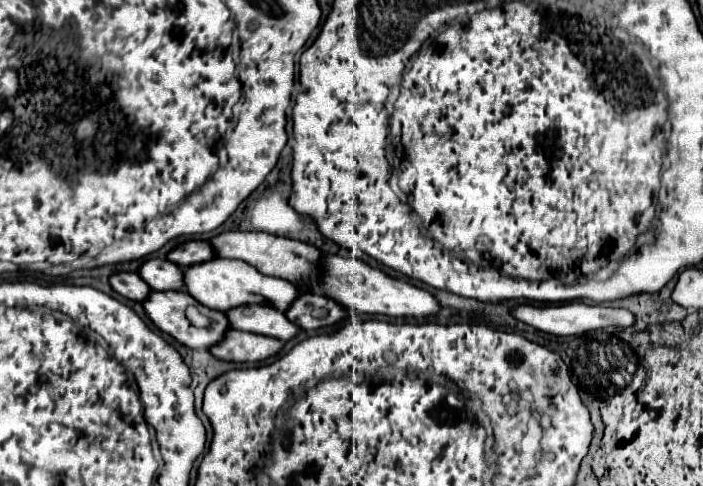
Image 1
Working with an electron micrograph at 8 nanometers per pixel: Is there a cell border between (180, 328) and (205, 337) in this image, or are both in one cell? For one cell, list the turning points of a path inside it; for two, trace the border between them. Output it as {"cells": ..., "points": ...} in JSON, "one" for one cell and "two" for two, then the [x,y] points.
{"cells":"one","points":[[191,341]]}

